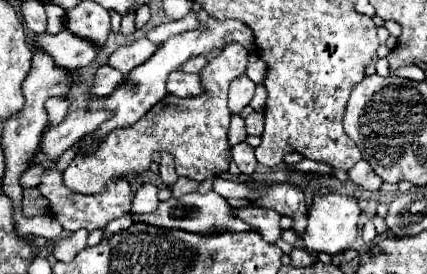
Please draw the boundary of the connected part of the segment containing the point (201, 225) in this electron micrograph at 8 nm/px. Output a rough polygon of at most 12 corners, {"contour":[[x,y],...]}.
{"contour":[[217,192],[185,194],[133,216],[197,234],[249,231]]}

